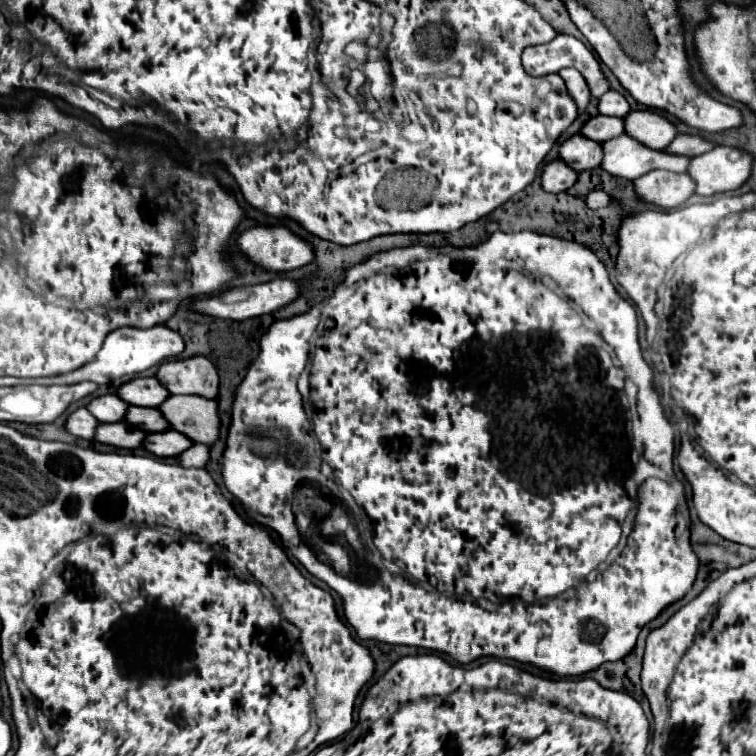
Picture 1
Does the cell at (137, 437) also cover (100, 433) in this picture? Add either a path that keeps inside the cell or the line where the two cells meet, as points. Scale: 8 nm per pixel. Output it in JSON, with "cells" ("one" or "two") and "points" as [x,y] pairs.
{"cells":"one","points":[[119,438]]}

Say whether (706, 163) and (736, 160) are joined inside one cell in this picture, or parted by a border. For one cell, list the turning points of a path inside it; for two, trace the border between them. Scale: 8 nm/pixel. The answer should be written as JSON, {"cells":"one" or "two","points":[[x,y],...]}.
{"cells":"one","points":[[724,165]]}

